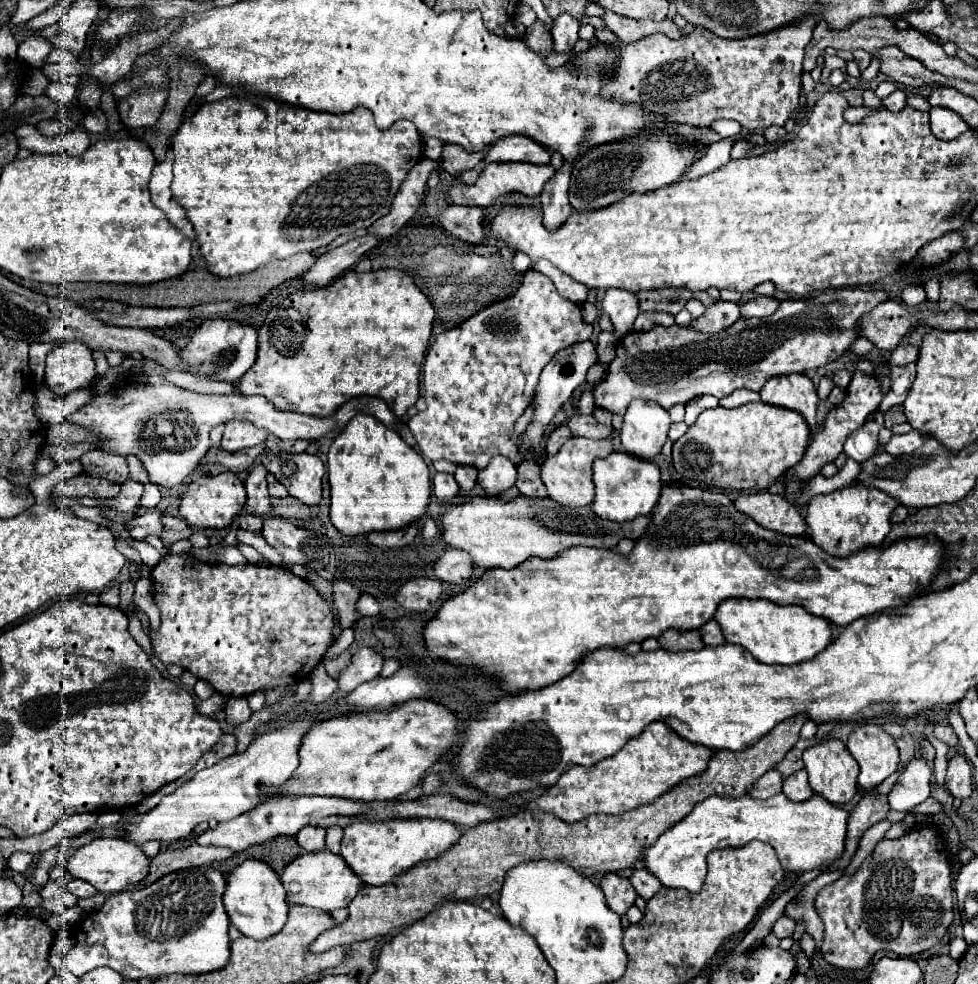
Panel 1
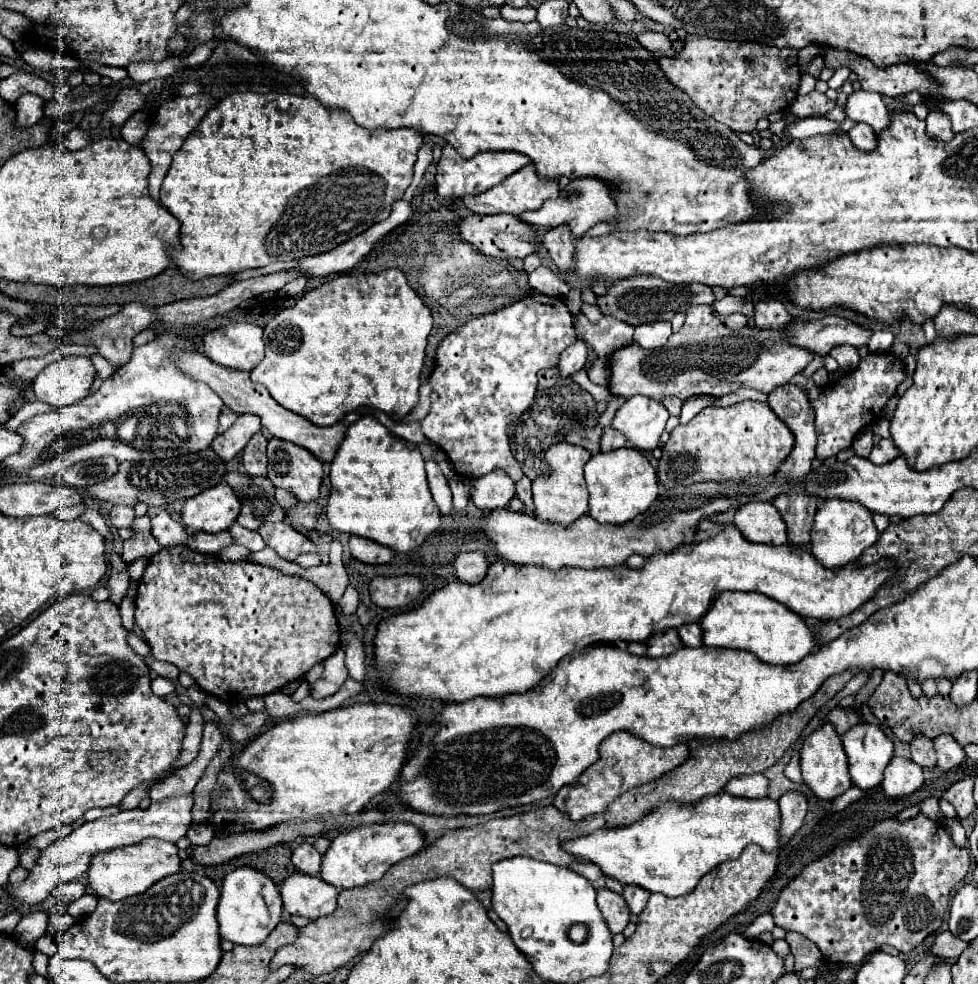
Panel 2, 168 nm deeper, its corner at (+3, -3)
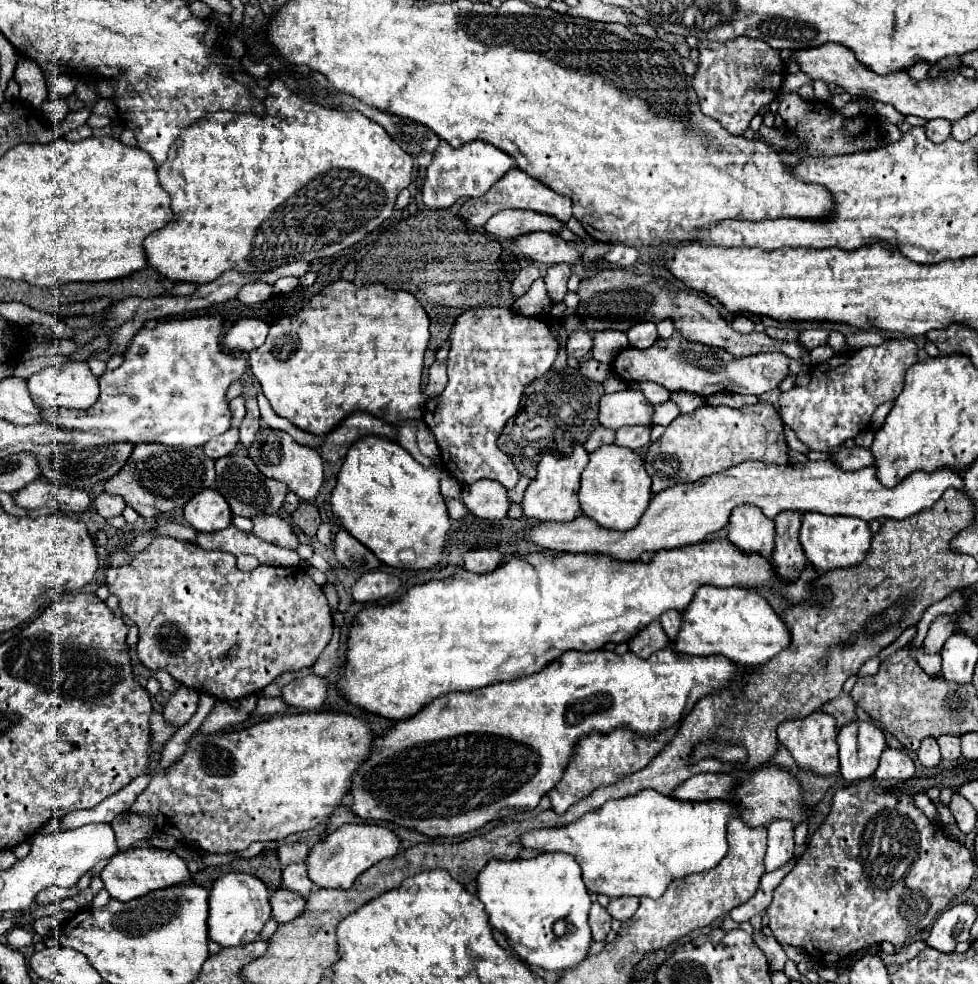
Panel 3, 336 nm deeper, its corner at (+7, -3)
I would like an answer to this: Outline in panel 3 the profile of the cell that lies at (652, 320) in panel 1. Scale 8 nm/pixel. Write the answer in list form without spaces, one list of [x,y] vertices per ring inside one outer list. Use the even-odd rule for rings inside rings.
[[[642,323],[642,325],[634,325],[628,331],[628,341],[632,347],[636,349],[648,349],[654,345],[654,341],[658,339],[658,331],[656,331],[656,323]]]

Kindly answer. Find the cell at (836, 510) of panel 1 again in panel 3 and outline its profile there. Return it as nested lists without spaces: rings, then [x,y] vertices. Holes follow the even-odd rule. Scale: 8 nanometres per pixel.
[[[804,513],[802,529],[800,529],[800,543],[812,567],[818,573],[826,573],[838,567],[852,567],[864,561],[870,549],[870,527],[866,521],[856,517],[828,517],[824,513]]]

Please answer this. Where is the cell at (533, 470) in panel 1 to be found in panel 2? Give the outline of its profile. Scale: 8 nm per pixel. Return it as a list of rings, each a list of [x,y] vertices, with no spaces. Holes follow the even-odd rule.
[[[522,477],[516,483],[516,497],[526,505],[526,513],[534,511],[534,503],[532,503],[532,481],[528,477]]]

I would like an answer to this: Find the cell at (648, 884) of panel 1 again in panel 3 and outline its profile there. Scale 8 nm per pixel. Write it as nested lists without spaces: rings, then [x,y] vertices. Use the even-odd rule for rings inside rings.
[[[616,897],[610,899],[608,905],[608,913],[618,921],[626,921],[636,913],[636,909],[638,909],[638,897]]]

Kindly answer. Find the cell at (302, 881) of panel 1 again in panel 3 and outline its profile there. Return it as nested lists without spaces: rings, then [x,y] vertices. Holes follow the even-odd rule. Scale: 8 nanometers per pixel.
[[[280,887],[270,897],[270,905],[272,905],[272,917],[278,923],[288,923],[288,921],[294,921],[296,917],[300,917],[300,913],[304,913],[306,899],[298,897],[298,893],[292,893],[292,891]]]

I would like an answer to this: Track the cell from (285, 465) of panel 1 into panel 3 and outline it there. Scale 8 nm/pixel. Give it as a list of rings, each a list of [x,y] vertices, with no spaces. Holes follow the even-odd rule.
[[[264,427],[256,435],[256,441],[250,447],[250,459],[256,463],[256,467],[266,477],[286,483],[288,489],[294,491],[302,501],[314,499],[320,485],[322,485],[322,479],[324,479],[324,475],[322,475],[322,459],[316,457],[316,451],[296,443],[286,431],[280,431],[280,429]]]

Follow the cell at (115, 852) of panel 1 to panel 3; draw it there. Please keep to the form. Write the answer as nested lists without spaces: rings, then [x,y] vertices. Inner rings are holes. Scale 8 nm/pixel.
[[[140,839],[130,849],[120,851],[116,857],[110,857],[108,865],[100,871],[100,879],[104,883],[104,889],[110,893],[110,897],[118,901],[130,901],[154,889],[186,883],[190,881],[190,873],[186,869],[186,863],[176,853],[152,847],[146,839]]]

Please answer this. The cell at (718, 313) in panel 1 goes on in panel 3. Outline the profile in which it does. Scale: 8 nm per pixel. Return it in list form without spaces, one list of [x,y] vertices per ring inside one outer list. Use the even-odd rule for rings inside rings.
[[[736,315],[730,321],[730,325],[732,325],[732,329],[736,329],[740,333],[752,333],[752,329],[754,329],[754,323],[748,317],[742,317],[742,315]]]

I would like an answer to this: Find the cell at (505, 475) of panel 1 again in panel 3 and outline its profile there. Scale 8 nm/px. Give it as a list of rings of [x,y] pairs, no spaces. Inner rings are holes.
[[[480,479],[468,487],[462,487],[462,503],[480,519],[502,519],[510,507],[504,485],[488,479]]]

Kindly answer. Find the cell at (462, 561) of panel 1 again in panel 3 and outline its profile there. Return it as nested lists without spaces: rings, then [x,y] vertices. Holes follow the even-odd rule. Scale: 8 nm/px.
[[[478,549],[464,555],[464,569],[470,573],[490,573],[502,563],[502,553],[496,549]]]

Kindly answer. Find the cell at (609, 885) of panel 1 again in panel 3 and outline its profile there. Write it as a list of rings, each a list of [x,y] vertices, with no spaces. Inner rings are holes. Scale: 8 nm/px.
[[[592,903],[590,909],[590,929],[592,929],[592,939],[594,941],[604,941],[608,931],[610,931],[610,923],[612,917],[606,911],[606,907],[602,907],[600,903]]]

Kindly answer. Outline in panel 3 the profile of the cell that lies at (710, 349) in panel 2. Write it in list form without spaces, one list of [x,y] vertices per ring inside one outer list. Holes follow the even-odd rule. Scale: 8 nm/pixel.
[[[674,333],[670,339],[662,339],[660,345],[648,349],[626,347],[612,365],[612,373],[624,381],[654,381],[662,383],[668,391],[692,391],[700,397],[710,397],[720,391],[736,391],[762,395],[776,389],[788,375],[788,357],[784,353],[758,353],[748,357],[732,357],[724,349],[712,349],[700,343],[684,341]]]

